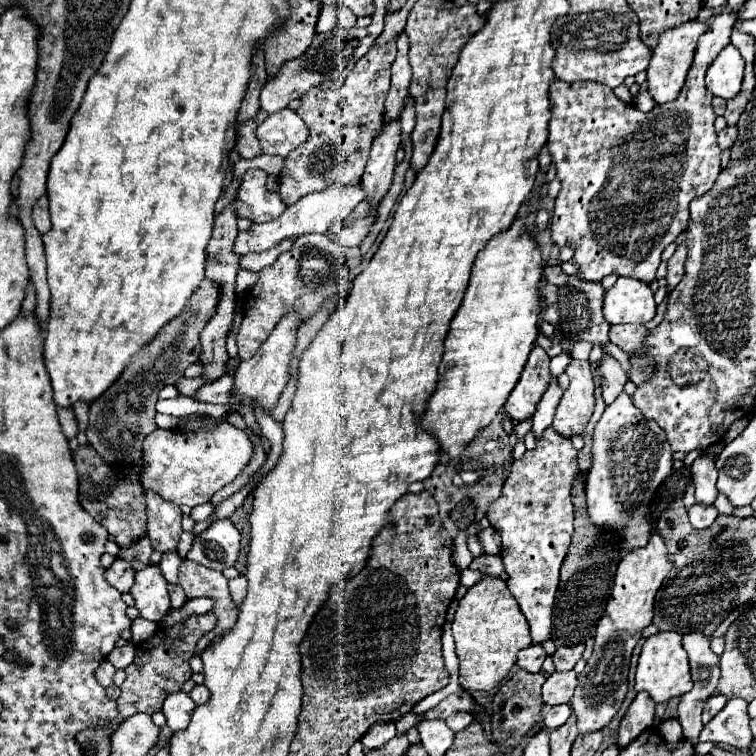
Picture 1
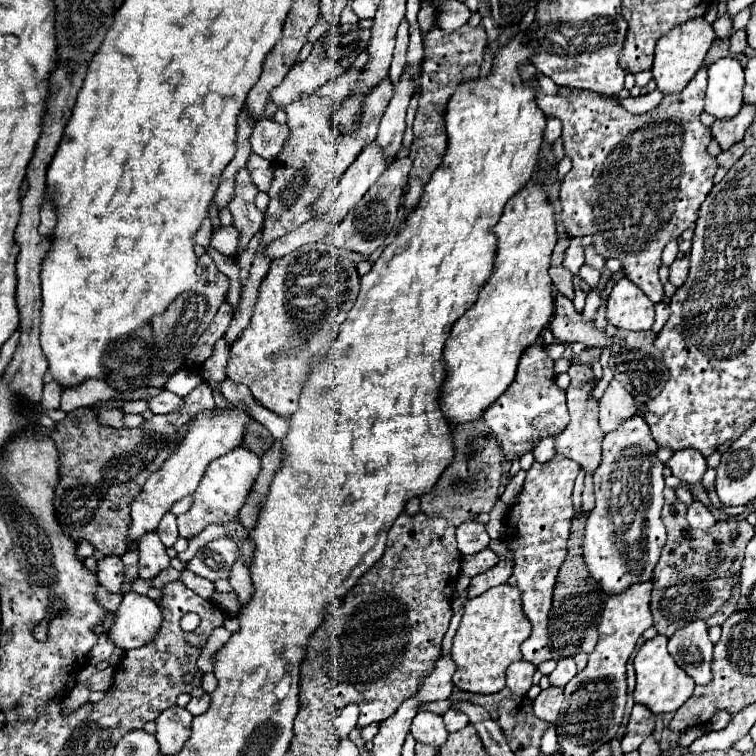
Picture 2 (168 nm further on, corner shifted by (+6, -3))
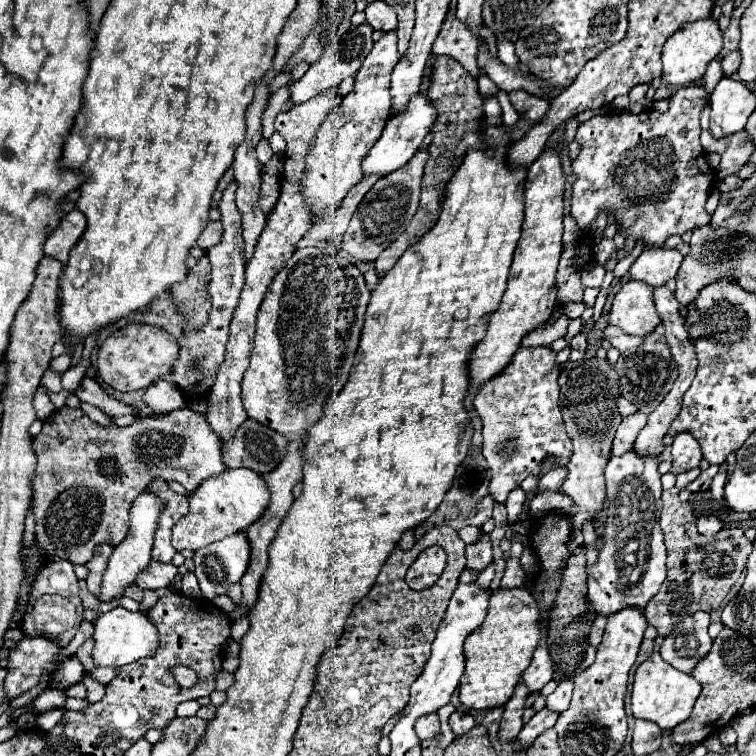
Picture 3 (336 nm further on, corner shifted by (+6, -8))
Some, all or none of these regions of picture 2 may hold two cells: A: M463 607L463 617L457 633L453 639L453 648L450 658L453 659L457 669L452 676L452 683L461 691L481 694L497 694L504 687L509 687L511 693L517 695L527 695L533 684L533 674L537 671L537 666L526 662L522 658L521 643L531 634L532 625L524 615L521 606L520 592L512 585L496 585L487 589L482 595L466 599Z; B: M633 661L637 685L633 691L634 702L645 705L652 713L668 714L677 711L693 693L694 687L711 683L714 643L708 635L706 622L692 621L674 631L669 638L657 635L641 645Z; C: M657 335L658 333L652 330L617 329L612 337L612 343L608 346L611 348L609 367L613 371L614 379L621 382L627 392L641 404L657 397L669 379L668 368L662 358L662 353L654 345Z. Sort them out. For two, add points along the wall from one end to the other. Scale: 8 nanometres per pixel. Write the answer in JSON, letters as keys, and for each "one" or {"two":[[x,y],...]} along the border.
{"A":{"two":[[521,659],[515,660],[505,670],[506,685]]},"B":{"two":[[668,638],[668,653],[692,678],[696,685]]},"C":"one"}

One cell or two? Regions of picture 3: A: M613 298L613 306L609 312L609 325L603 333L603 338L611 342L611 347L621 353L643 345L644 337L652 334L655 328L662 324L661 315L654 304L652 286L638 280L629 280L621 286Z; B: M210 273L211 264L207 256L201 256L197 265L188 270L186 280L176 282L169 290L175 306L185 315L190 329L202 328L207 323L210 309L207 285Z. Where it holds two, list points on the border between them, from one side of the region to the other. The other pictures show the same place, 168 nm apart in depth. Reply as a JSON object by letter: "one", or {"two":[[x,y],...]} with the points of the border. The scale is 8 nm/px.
{"A":{"two":[[609,325],[616,325],[625,333],[643,337]]},"B":"one"}

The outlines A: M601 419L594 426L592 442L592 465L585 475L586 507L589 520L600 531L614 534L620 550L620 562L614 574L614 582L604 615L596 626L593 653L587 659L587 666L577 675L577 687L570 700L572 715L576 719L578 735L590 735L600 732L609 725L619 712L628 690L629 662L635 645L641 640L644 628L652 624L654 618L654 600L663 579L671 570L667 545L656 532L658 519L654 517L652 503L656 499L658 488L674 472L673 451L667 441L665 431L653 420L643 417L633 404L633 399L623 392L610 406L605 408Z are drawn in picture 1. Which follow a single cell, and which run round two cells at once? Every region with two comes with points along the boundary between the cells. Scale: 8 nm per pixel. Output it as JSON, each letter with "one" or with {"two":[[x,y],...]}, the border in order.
{"A":{"two":[[655,530],[643,547],[638,547],[622,556]]}}

